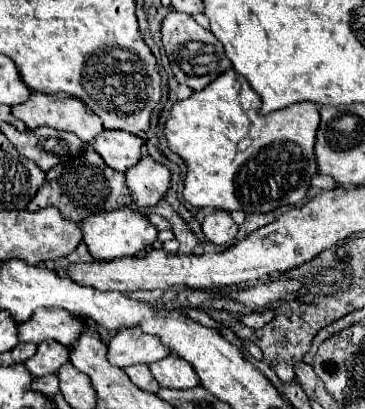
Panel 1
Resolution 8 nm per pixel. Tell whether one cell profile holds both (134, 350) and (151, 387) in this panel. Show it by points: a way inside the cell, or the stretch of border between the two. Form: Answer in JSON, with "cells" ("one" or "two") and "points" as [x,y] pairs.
{"cells":"two","points":[[124,369],[126,367],[129,367],[130,365],[137,364],[146,364],[149,366]]}

